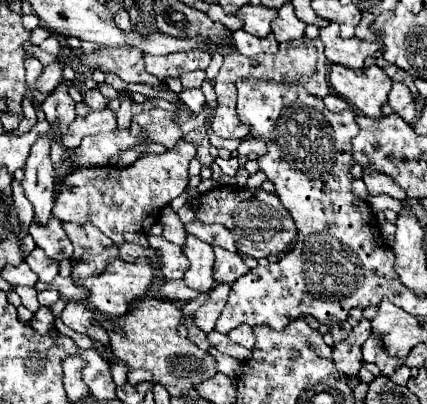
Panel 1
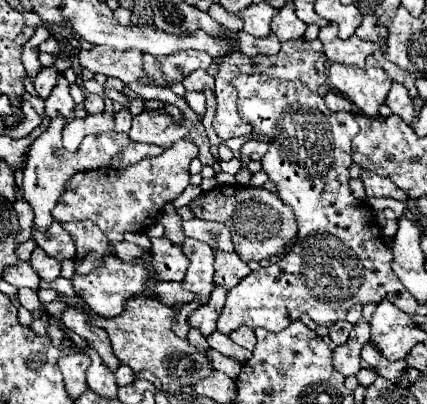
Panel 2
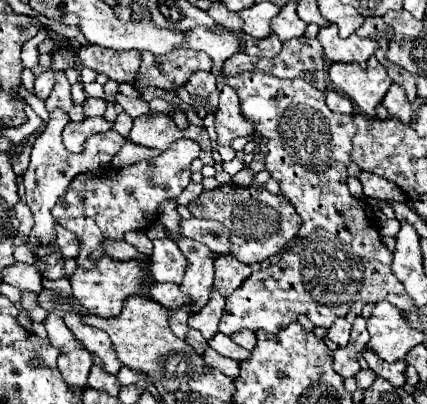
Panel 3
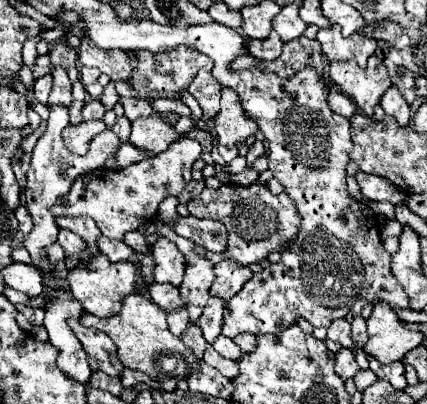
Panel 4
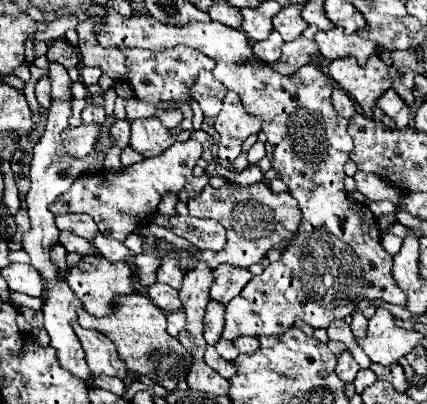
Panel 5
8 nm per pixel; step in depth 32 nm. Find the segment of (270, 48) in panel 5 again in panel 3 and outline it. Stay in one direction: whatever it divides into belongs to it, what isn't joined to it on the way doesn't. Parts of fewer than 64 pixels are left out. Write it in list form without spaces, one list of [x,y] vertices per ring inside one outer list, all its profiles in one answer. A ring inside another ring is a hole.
[[[270,32],[270,36],[262,40],[256,40],[244,34],[242,42],[244,42],[244,52],[250,56],[258,56],[258,58],[272,58],[272,56],[278,56],[282,50],[282,42],[278,40],[274,32]]]

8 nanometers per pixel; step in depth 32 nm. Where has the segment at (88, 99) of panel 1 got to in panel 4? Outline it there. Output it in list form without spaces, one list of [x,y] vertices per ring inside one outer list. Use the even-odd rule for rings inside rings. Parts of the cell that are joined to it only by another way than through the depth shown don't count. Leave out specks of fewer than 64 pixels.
[[[92,100],[92,102],[88,102],[84,106],[82,118],[84,118],[84,122],[88,122],[88,120],[104,120],[104,112],[106,112],[104,106],[98,100]]]

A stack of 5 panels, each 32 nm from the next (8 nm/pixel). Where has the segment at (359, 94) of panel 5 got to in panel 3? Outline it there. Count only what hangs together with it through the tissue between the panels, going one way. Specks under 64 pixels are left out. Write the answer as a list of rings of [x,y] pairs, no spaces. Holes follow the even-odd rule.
[[[334,62],[328,68],[328,76],[332,84],[354,104],[358,104],[360,110],[370,118],[376,116],[374,108],[380,104],[392,84],[382,64],[370,64],[370,68],[362,70],[358,64]]]

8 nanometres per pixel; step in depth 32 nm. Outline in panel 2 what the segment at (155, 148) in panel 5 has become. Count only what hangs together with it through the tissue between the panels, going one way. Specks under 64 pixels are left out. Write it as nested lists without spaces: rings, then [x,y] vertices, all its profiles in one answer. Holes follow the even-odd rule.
[[[148,110],[140,116],[134,116],[132,132],[128,134],[134,142],[156,144],[160,148],[170,148],[176,140],[186,138],[200,146],[200,162],[212,166],[214,158],[210,154],[208,136],[204,132],[202,122],[190,122],[186,118],[184,124],[178,124],[164,110]]]

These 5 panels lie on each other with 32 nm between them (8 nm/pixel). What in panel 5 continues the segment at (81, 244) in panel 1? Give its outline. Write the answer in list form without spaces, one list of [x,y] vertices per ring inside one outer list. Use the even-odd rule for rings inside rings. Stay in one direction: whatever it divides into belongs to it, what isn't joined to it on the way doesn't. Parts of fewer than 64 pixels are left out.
[[[64,214],[64,216],[56,216],[56,226],[58,226],[58,230],[68,230],[68,232],[72,232],[76,236],[86,238],[88,242],[98,232],[96,222],[88,214]]]

